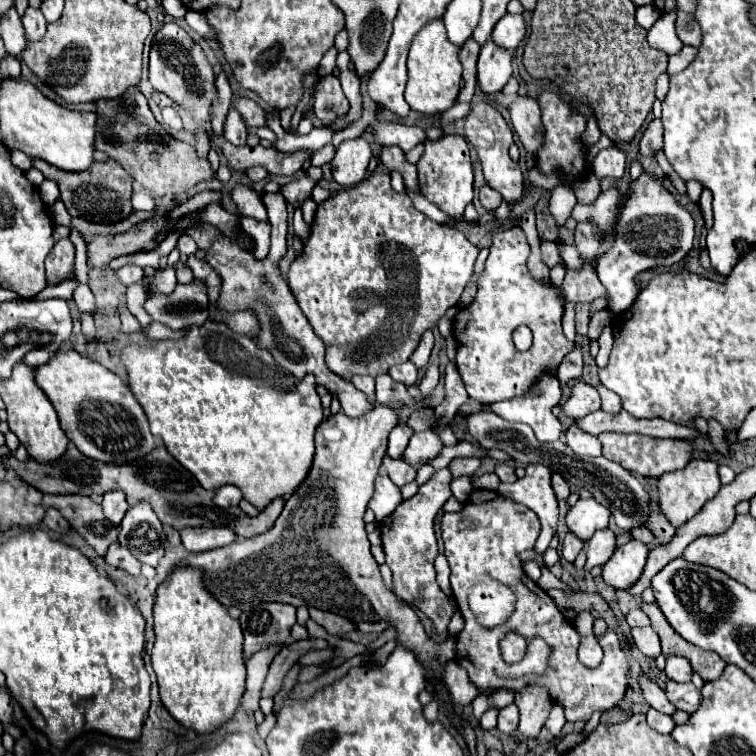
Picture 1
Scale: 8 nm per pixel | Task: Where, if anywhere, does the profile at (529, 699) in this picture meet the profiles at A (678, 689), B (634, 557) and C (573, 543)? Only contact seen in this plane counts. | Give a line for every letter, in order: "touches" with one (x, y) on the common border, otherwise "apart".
A: apart
B: apart
C: apart

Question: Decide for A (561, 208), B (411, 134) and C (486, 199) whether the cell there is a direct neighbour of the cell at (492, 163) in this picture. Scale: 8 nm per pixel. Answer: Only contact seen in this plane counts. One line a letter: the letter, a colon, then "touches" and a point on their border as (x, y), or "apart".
A: apart
B: apart
C: touches (495, 190)

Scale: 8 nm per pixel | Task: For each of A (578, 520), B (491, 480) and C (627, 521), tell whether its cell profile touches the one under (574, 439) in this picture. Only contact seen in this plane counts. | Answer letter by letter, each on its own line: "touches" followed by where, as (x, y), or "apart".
A: apart
B: apart
C: touches (580, 455)

